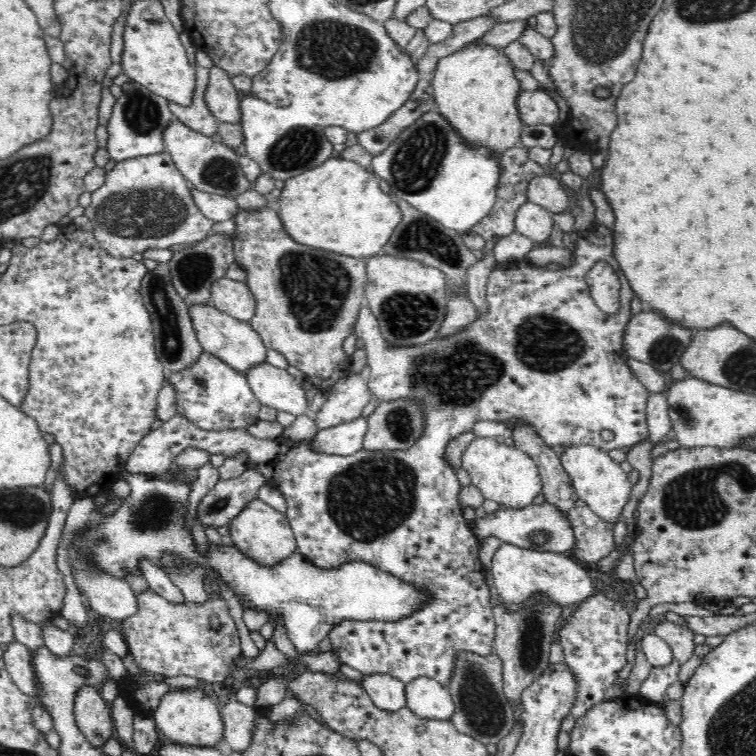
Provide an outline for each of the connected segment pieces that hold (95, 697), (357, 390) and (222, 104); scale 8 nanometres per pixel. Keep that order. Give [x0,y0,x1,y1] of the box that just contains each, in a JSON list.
[[73,687,114,748],[313,370,372,429],[204,66,242,124]]

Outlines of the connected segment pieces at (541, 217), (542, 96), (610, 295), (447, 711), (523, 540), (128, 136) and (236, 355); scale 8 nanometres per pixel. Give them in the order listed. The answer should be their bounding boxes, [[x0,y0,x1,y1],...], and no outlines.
[[514,202,555,243],[518,90,560,125],[590,259,619,313],[406,677,455,721],[470,503,574,555],[107,80,175,161],[186,305,267,373]]

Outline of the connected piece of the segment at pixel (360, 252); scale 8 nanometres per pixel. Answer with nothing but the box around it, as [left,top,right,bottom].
[278,157,402,259]

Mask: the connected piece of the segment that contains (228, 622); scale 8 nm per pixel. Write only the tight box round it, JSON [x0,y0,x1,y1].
[120,590,243,686]

